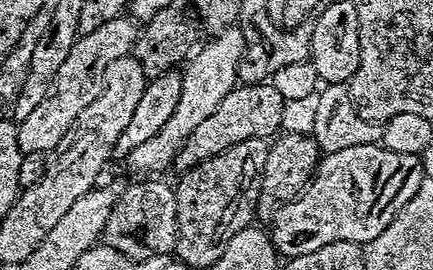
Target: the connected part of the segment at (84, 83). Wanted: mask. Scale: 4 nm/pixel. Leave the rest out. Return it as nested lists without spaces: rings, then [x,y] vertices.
[[[122,16],[107,20],[107,24],[95,28],[95,32],[87,32],[78,37],[77,43],[67,55],[67,60],[59,64],[59,72],[43,104],[39,104],[39,108],[35,108],[35,112],[31,112],[31,116],[27,116],[27,120],[18,125],[17,139],[22,155],[31,152],[48,155],[68,139],[69,131],[73,129],[79,112],[83,112],[83,108],[87,108],[87,104],[91,104],[91,100],[99,96],[107,64],[111,64],[111,60],[126,57],[134,49],[138,33],[134,19]]]

